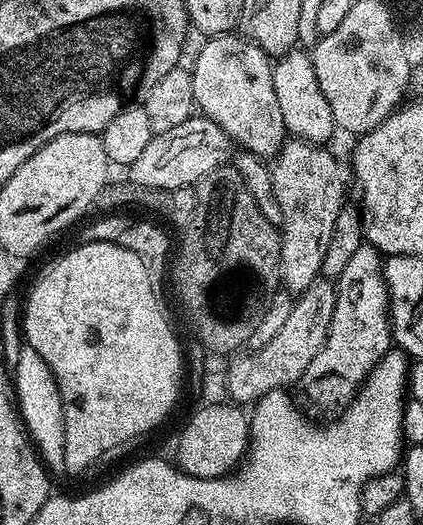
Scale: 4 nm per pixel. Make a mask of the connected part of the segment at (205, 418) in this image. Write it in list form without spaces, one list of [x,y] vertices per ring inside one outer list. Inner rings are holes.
[[[234,403],[225,404],[195,408],[188,419],[182,448],[176,451],[176,464],[187,478],[209,481],[212,477],[227,476],[247,456],[250,447],[247,410]]]

